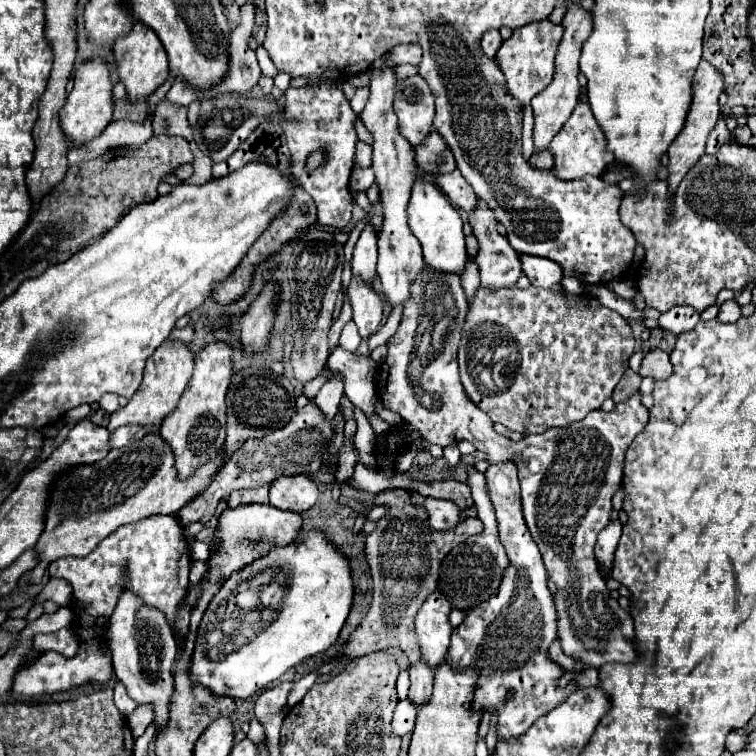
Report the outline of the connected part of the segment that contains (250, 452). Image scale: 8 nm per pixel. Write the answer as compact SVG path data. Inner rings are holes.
M310 403L304 409L300 409L282 429L272 431L264 435L264 439L248 439L238 451L232 453L232 457L226 461L226 465L218 471L210 487L192 499L186 507L182 507L176 517L180 519L180 525L186 527L194 521L210 521L216 513L218 503L228 497L234 489L252 489L266 483L272 483L280 475L312 475L322 467L322 455L326 453L326 443L334 437L334 421L328 421L320 409Z

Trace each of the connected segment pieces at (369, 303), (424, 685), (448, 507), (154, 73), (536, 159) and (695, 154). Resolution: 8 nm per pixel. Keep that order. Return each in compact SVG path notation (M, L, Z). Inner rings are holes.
M352 275L348 285L348 299L354 311L354 323L358 327L360 337L366 339L372 333L376 333L384 313L382 297L364 279Z
M418 659L410 669L410 701L416 705L416 709L420 709L424 705L424 701L428 699L428 695L432 695L432 681L434 681L434 671L428 667L428 663L424 663L424 659Z
M412 493L414 505L424 505L428 509L428 521L434 529L454 529L460 521L460 509L452 501L432 499Z
M136 21L132 31L128 35L124 35L124 39L118 39L114 43L114 55L118 61L120 81L126 85L128 97L132 101L138 101L138 99L152 95L170 77L166 49L162 47L158 35L148 25L144 25L142 21Z
M536 147L530 159L532 159L532 165L536 165L536 167L540 167L540 169L552 167L552 153L550 153L548 147L544 147L544 149L538 149L538 147Z
M702 61L698 65L692 87L694 87L694 91L692 91L694 95L692 95L692 109L688 109L688 119L686 119L680 135L676 137L676 141L672 141L672 145L666 151L666 155L668 155L668 179L666 179L666 183L668 183L670 195L676 193L678 183L688 173L688 169L692 167L692 163L696 163L704 155L704 147L706 147L708 133L712 131L712 127L716 125L718 115L720 115L718 95L724 91L724 79L722 79L722 75L710 63Z

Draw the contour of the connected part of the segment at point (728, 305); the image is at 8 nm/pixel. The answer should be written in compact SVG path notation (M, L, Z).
M736 299L726 301L720 305L720 313L718 313L718 321L722 323L736 323L740 319L740 305L736 303Z

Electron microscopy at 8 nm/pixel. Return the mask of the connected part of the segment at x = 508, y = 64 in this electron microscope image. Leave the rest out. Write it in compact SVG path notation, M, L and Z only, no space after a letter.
M544 19L544 21L534 21L520 29L514 29L514 35L502 43L502 47L496 55L496 63L502 69L502 73L506 75L508 91L520 103L532 101L534 95L538 95L540 91L546 89L546 85L550 85L550 81L554 77L554 55L556 55L562 35L564 35L562 25L554 25L548 19Z

